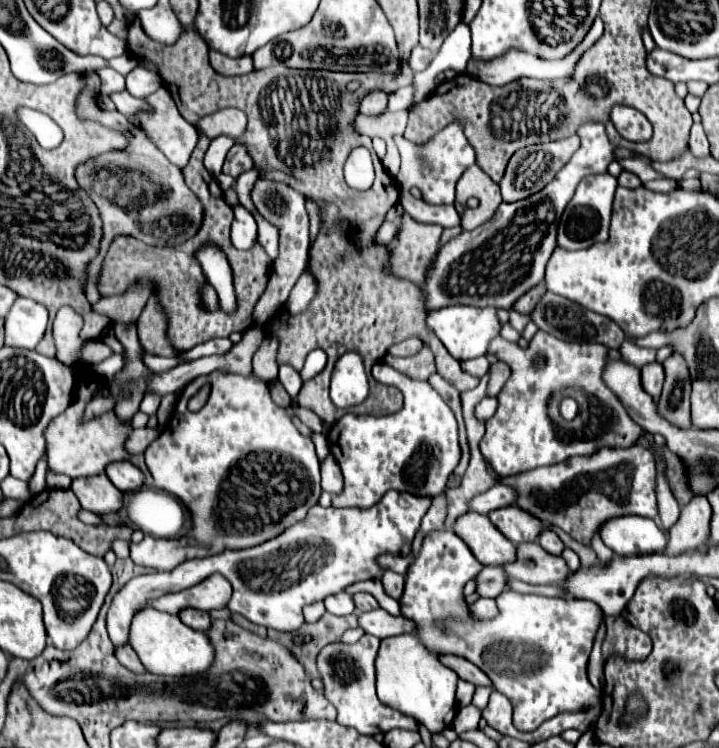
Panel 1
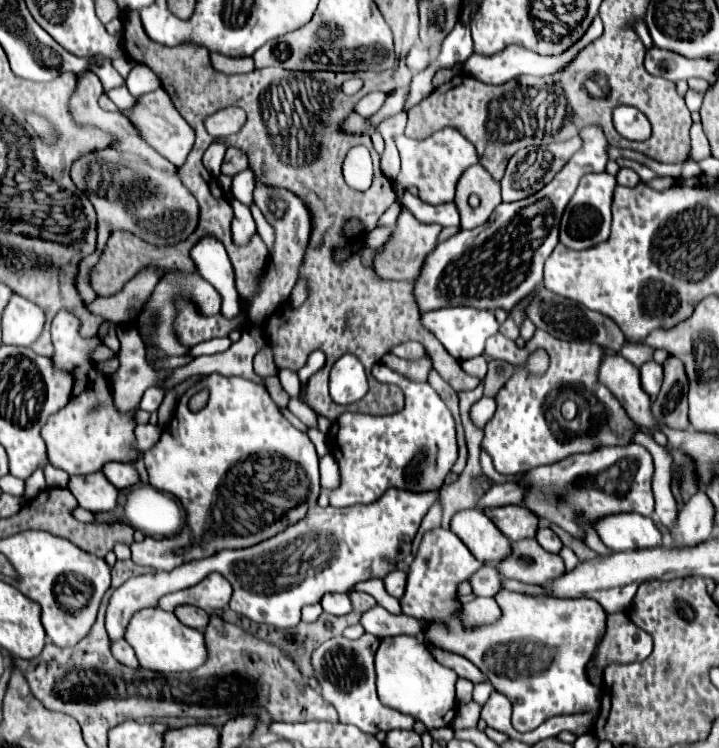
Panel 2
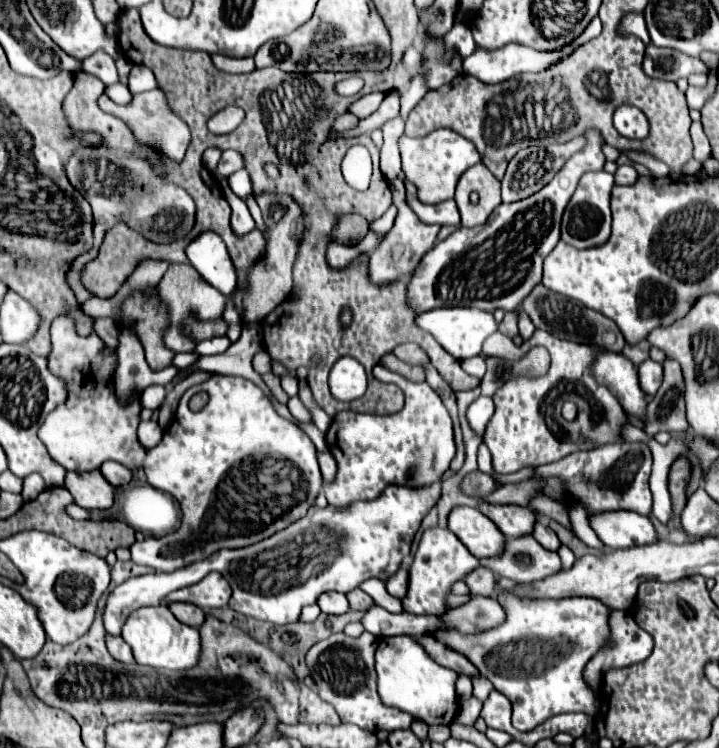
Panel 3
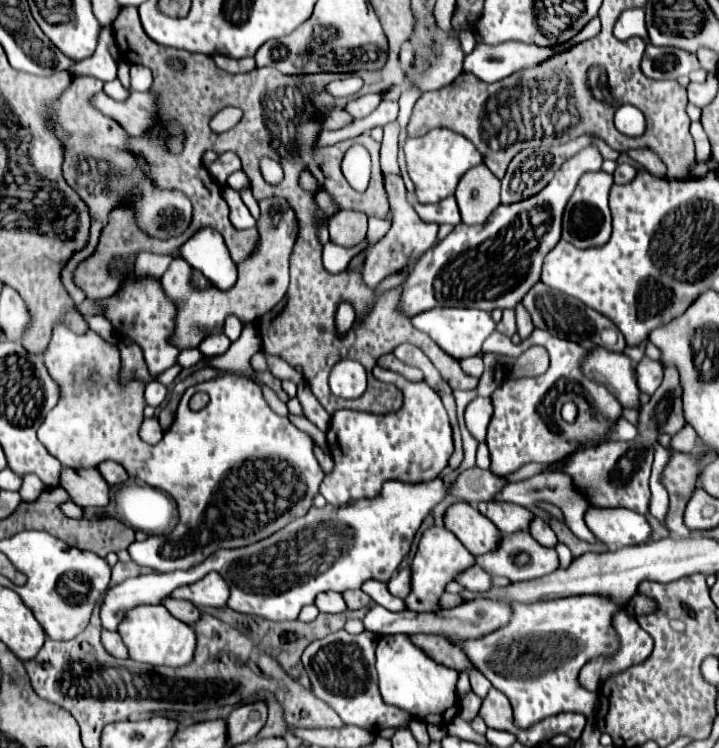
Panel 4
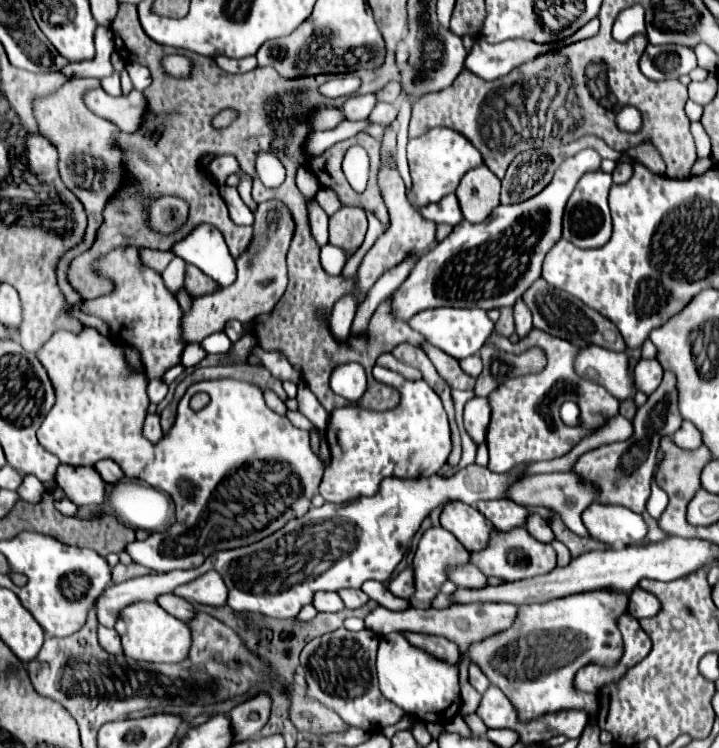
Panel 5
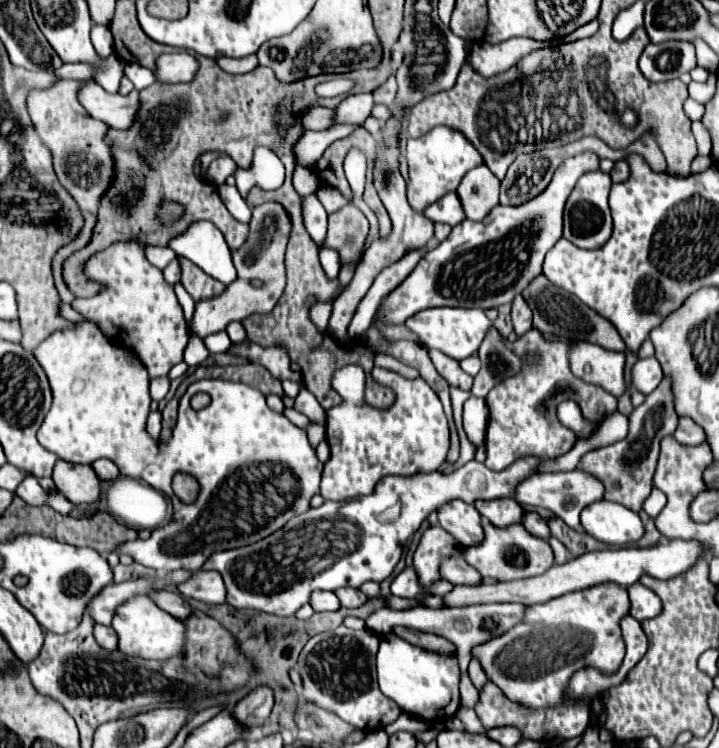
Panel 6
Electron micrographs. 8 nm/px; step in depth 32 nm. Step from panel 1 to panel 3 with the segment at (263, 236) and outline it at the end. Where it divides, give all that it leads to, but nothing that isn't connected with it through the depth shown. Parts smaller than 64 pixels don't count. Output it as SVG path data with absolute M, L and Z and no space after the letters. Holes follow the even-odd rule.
M246 196L246 206L248 206L248 210L250 210L250 214L252 214L252 218L256 220L256 228L258 230L264 230L264 222L262 222L262 214L260 214L260 208L258 208L258 204L256 204L256 200L254 200L254 196Z

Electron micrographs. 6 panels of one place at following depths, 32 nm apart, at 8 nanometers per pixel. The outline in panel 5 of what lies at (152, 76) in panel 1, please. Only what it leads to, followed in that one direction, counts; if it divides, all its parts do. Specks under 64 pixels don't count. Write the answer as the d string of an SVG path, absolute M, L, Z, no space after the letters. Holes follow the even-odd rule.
M128 62L128 64L126 64L126 72L128 72L134 88L140 90L140 92L152 84L152 74L150 74L150 70L144 68L144 66L140 66L140 64Z

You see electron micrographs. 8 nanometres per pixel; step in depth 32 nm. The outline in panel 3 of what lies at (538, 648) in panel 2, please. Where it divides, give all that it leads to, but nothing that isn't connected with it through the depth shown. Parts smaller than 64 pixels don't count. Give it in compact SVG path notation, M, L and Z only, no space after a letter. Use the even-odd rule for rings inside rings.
M430 528L422 534L418 552L414 556L414 562L410 566L410 586L408 594L402 600L404 610L412 614L434 614L442 616L448 608L444 602L444 596L450 592L450 586L464 578L468 570L479 566L479 560L472 556L466 546L448 530L448 528ZM504 594L500 596L500 604L506 608L506 622L480 632L476 636L464 636L456 630L450 632L436 632L436 638L442 638L444 644L452 646L452 650L464 652L466 658L476 665L483 675L483 670L489 670L487 678L493 687L502 692L512 702L512 726L518 730L532 730L542 724L546 718L564 714L564 712L582 712L582 714L596 714L600 702L596 692L586 686L582 680L582 670L586 662L602 648L610 644L610 626L608 618L610 612L604 602L596 602L596 598L562 598L562 600L520 600L516 596ZM486 660L504 660L504 675L494 673L489 668L483 668Z

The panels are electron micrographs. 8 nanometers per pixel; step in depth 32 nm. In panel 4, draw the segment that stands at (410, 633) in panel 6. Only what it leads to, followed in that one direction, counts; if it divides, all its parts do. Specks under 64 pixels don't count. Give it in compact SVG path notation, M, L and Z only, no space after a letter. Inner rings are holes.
M414 634L414 636L408 636L416 646L420 646L430 658L434 658L436 662L444 664L444 666L450 666L454 670L470 670L470 662L468 658L464 656L464 652L454 644L450 642L448 638L444 636L434 636L434 634Z

